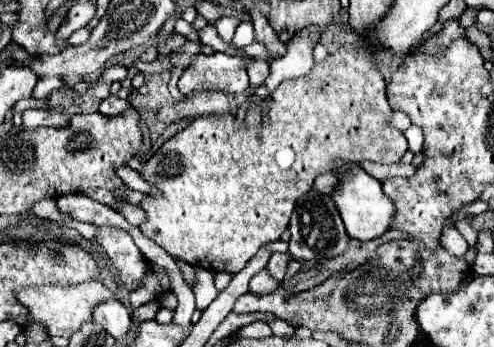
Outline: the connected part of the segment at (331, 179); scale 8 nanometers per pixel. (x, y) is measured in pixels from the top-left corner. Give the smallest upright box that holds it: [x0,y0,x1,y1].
[313,171,339,195]

